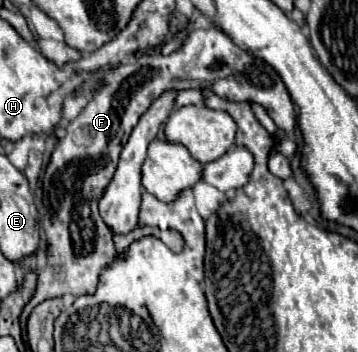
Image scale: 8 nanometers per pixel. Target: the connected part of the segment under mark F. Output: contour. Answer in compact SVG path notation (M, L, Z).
M213 27L211 31L199 29L199 31L189 31L183 43L169 55L161 53L149 53L141 55L135 61L127 63L123 61L119 67L105 71L105 75L99 81L99 87L93 93L93 99L83 107L83 111L69 123L65 129L65 137L57 141L51 159L45 167L43 175L43 205L45 205L45 215L41 219L43 231L45 231L45 265L39 273L37 281L37 291L33 299L25 305L21 313L21 325L25 327L25 321L33 307L37 307L41 301L51 299L51 297L61 297L65 293L71 295L91 295L95 293L95 285L99 281L99 273L103 267L111 263L111 257L115 257L115 245L111 239L111 231L105 225L105 221L99 217L97 211L97 201L103 195L103 189L107 187L107 181L111 181L115 173L115 165L119 163L119 149L123 147L123 141L131 135L131 129L137 125L139 117L149 109L151 101L159 97L159 93L167 89L211 89L217 93L221 99L227 101L253 101L259 103L269 117L275 121L275 125L285 131L287 135L295 133L295 105L291 101L291 95L281 81L281 77L271 69L265 61L259 61L239 49L221 29Z

